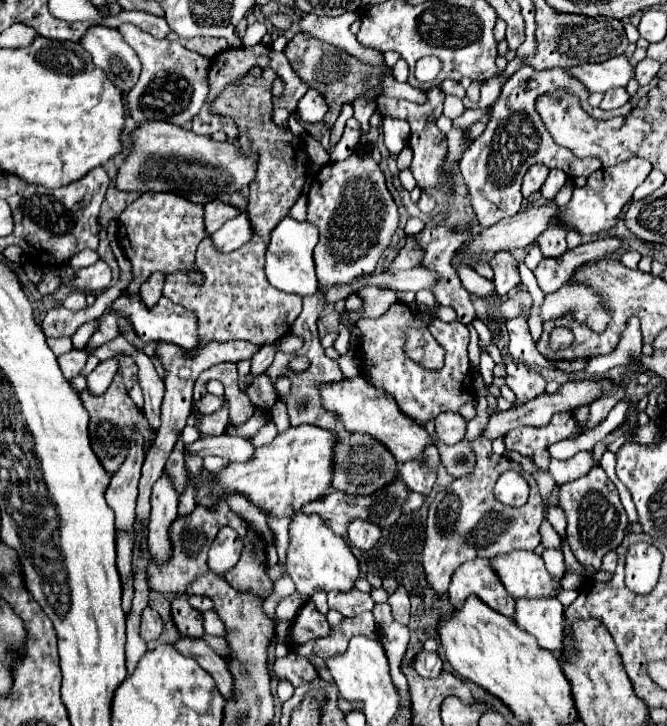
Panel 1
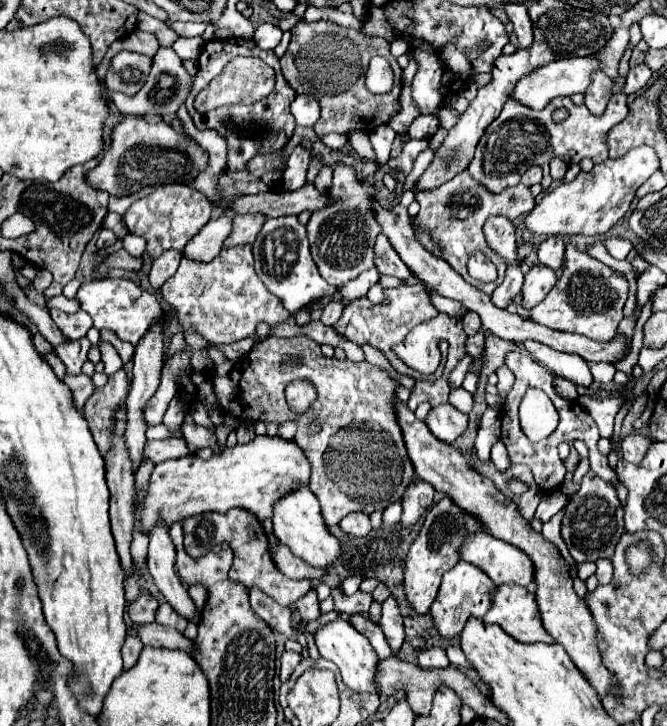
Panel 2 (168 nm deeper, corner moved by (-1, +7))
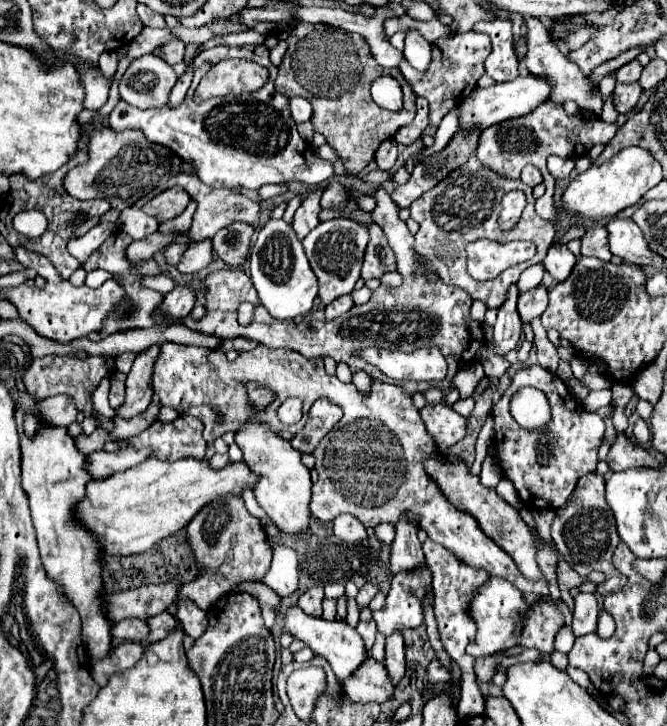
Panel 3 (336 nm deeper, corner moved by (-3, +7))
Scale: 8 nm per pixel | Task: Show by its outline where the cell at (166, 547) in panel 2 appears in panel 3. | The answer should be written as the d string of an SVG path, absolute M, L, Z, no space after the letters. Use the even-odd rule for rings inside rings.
M179 597L175 605L177 605L175 617L177 617L177 621L183 625L185 633L191 635L193 639L201 637L203 631L205 631L205 627L207 627L205 611L199 609L195 603L191 603L191 601L185 599L185 597Z

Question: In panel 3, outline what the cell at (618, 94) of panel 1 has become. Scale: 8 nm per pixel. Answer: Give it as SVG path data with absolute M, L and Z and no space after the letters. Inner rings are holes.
M529 17L525 19L525 27L527 27L527 53L519 59L519 69L521 71L529 71L533 75L541 75L547 77L549 81L555 83L549 101L557 101L557 103L565 103L567 99L573 99L581 109L591 111L601 115L601 107L603 107L603 97L597 85L591 85L591 79L587 75L581 73L579 65L573 65L573 61L563 55L557 45L551 41L549 31L543 27L543 23L537 17Z

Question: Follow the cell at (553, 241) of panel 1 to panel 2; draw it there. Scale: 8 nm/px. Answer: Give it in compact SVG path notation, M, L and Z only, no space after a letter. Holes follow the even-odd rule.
M549 237L545 243L537 249L539 261L547 265L553 271L559 271L563 267L563 255L565 255L565 243L559 243L557 237Z

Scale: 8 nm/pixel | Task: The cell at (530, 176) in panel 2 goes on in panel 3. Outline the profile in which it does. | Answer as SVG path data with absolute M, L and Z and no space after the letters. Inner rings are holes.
M527 165L527 169L523 169L523 173L521 173L521 181L527 183L527 185L531 185L531 187L535 187L537 183L541 183L539 169L533 167L533 165Z

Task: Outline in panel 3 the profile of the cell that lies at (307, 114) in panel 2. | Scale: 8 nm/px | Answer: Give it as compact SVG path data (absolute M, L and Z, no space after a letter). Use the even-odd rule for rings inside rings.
M293 97L291 99L291 115L297 123L305 123L311 119L311 103L303 97Z

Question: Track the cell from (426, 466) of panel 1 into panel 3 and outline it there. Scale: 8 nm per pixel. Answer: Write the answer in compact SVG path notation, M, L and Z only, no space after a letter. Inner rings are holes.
M403 517L399 525L395 525L395 541L391 543L391 573L409 571L419 567L425 557L421 551L421 543L417 541L419 525L415 525L415 519Z

